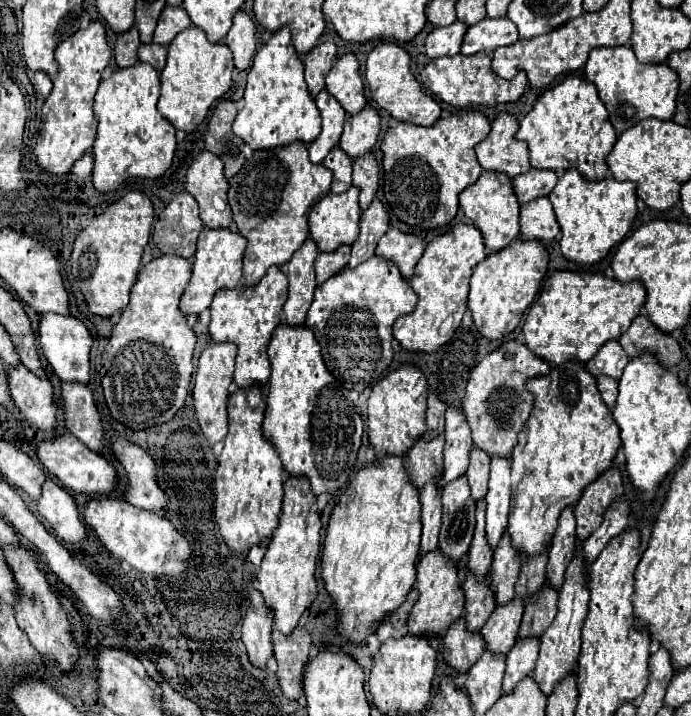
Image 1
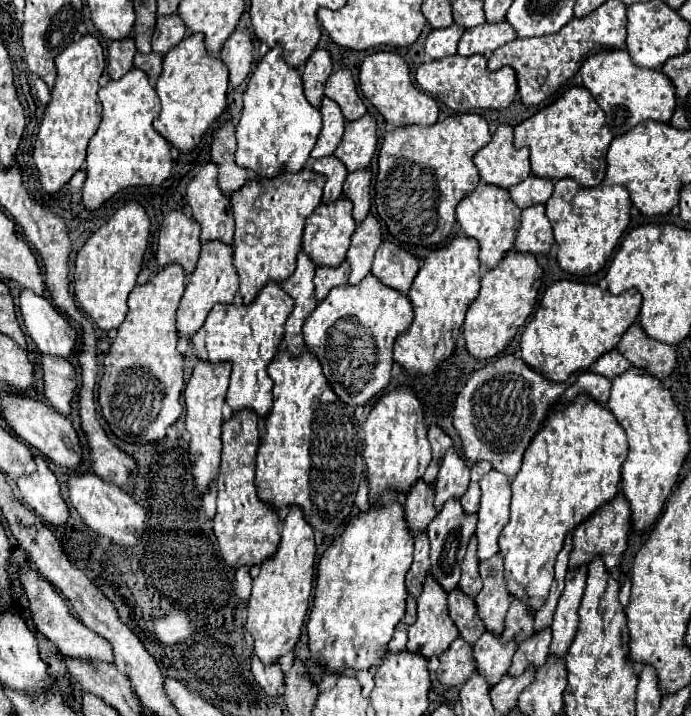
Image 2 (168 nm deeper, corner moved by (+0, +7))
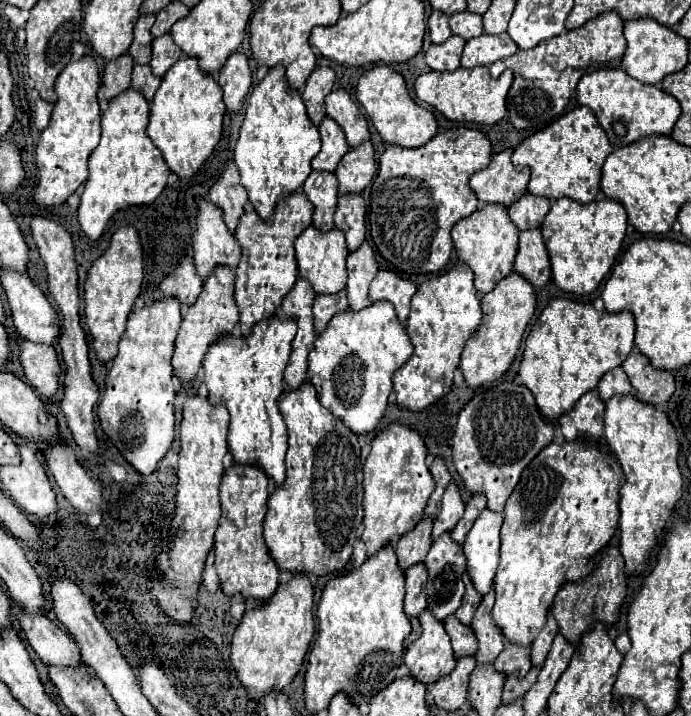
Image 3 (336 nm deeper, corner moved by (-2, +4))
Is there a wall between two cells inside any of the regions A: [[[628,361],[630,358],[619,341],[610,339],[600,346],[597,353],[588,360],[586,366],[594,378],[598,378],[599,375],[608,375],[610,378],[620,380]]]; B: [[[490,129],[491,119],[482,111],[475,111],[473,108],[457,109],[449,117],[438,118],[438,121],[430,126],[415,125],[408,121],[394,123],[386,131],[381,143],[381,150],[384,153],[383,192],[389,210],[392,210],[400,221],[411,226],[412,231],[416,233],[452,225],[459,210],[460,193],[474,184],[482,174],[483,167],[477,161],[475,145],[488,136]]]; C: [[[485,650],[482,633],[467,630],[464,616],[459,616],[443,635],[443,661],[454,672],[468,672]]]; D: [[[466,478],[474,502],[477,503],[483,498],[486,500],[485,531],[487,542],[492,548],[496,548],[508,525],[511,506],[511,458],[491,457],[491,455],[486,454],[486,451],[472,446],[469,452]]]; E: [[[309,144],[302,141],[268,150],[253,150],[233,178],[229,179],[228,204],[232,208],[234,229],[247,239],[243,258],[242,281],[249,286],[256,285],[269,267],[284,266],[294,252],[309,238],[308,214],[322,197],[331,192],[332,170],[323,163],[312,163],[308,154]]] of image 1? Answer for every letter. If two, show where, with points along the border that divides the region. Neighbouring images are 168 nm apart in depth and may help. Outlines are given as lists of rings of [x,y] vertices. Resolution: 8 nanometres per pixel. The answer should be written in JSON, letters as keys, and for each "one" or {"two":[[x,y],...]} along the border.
{"A":"one","B":"one","C":"one","D":{"two":[[492,457],[488,465],[489,473],[485,497]]},"E":"one"}

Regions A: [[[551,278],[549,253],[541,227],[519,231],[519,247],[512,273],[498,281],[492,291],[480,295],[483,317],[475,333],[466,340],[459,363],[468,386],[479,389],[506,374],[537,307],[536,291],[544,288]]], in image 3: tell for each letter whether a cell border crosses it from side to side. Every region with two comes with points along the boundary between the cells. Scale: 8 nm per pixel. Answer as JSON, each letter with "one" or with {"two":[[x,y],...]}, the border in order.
{"A":{"two":[[513,270],[521,274],[536,290]]}}

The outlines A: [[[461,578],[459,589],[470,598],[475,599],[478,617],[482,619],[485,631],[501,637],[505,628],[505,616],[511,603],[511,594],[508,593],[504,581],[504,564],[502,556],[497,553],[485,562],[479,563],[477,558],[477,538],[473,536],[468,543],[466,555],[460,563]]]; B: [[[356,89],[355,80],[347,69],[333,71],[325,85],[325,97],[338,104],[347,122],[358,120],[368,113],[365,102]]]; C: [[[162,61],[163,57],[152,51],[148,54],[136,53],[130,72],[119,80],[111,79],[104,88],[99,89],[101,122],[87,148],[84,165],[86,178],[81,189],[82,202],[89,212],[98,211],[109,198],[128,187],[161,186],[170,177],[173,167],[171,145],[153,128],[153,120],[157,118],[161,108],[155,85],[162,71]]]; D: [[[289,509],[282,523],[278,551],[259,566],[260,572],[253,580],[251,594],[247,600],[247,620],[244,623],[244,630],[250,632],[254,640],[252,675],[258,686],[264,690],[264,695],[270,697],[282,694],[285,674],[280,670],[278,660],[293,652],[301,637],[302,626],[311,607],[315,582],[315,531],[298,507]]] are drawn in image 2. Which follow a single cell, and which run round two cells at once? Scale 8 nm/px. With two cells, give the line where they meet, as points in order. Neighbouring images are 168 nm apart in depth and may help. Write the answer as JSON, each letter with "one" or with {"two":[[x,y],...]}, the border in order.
{"A":{"two":[[479,563],[478,573],[482,587],[475,596],[475,599]]},"B":"one","C":{"two":[[133,67],[138,67],[154,87]]},"D":{"two":[[253,655],[263,664],[277,663]]}}

